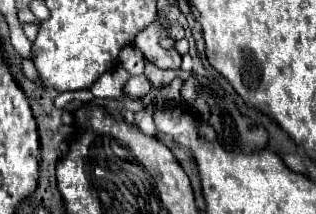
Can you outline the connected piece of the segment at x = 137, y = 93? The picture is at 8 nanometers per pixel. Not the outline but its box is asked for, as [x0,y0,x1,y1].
[124,75,152,97]

